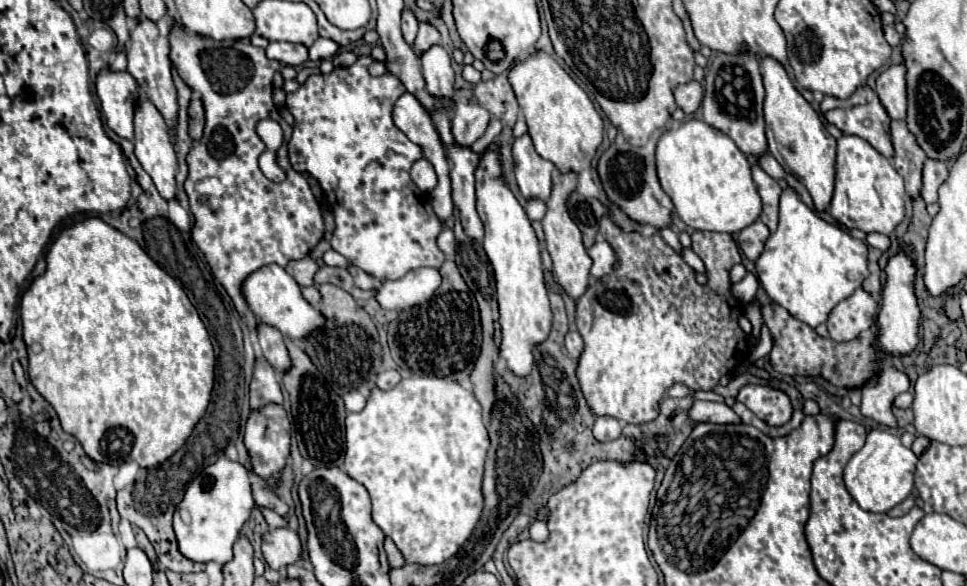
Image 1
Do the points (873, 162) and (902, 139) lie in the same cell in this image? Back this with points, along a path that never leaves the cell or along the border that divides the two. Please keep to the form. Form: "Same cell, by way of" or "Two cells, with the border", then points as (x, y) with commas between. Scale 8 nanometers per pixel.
Two cells, with the border (891, 159), (893, 163), (893, 168), (895, 168), (895, 170), (897, 170), (897, 172), (903, 177), (908, 200)

